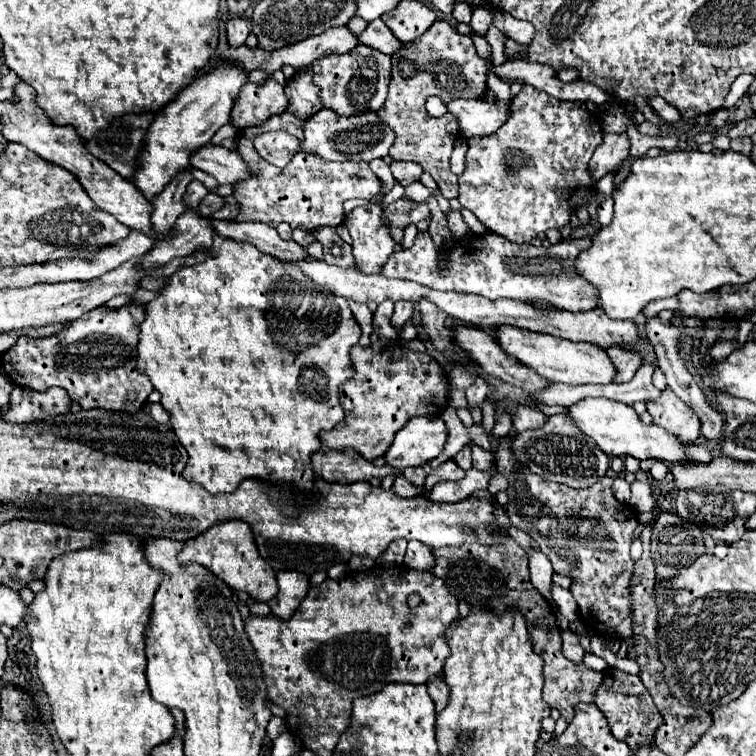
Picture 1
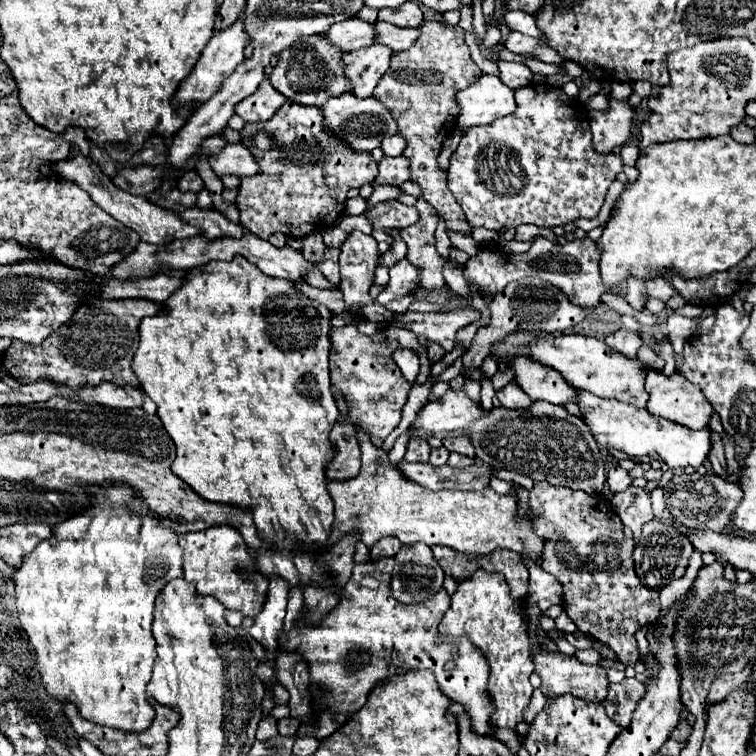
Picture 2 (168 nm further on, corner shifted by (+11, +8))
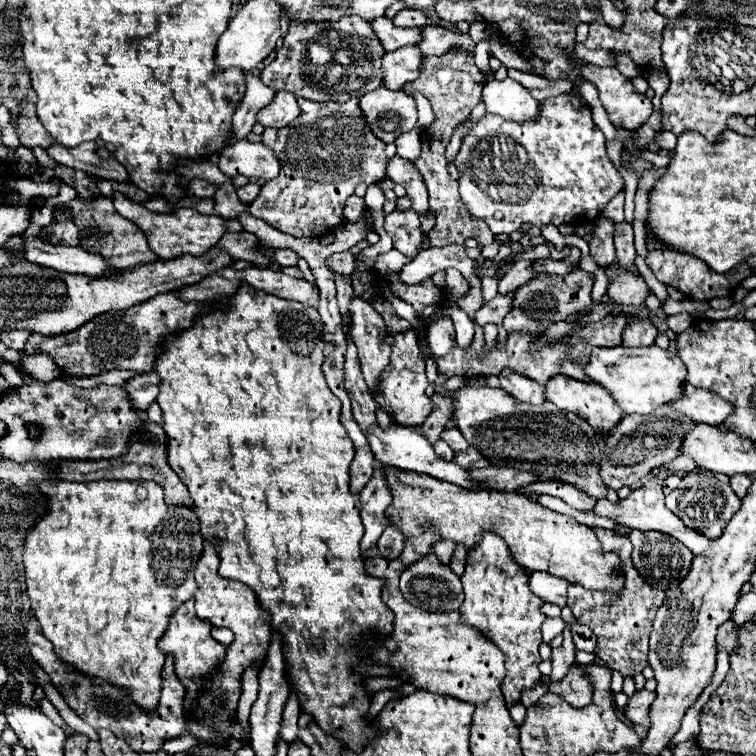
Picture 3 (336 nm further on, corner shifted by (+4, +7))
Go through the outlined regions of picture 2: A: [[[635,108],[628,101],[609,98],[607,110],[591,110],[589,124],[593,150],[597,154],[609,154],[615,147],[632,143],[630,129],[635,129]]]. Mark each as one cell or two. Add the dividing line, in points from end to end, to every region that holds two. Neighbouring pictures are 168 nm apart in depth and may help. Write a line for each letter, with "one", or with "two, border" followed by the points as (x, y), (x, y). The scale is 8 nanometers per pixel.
A: one

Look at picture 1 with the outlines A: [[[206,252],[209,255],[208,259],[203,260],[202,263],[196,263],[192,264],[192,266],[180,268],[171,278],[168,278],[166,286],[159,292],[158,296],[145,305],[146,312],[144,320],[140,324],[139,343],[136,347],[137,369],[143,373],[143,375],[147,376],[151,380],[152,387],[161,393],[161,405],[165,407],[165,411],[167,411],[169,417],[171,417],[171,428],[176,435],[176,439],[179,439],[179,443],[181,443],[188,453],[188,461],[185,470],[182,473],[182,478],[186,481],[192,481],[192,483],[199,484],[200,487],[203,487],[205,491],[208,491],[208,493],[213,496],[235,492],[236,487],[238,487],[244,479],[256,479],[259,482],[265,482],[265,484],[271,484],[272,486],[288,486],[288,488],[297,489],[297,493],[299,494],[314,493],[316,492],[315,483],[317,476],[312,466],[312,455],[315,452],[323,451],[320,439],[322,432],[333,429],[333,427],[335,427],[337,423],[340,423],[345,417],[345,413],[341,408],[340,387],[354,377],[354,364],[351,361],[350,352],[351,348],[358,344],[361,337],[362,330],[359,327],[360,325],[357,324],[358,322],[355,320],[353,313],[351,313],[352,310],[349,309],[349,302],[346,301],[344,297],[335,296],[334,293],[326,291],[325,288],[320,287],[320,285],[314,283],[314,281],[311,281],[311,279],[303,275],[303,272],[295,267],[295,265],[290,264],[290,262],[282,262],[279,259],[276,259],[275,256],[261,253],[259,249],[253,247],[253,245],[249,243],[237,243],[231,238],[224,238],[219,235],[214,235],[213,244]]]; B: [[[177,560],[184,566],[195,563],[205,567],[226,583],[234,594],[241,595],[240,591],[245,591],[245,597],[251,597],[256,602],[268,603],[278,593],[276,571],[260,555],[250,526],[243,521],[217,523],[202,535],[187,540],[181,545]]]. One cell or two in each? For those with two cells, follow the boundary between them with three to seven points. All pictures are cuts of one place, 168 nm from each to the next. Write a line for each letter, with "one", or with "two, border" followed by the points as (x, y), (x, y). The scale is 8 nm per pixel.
A: one
B: one

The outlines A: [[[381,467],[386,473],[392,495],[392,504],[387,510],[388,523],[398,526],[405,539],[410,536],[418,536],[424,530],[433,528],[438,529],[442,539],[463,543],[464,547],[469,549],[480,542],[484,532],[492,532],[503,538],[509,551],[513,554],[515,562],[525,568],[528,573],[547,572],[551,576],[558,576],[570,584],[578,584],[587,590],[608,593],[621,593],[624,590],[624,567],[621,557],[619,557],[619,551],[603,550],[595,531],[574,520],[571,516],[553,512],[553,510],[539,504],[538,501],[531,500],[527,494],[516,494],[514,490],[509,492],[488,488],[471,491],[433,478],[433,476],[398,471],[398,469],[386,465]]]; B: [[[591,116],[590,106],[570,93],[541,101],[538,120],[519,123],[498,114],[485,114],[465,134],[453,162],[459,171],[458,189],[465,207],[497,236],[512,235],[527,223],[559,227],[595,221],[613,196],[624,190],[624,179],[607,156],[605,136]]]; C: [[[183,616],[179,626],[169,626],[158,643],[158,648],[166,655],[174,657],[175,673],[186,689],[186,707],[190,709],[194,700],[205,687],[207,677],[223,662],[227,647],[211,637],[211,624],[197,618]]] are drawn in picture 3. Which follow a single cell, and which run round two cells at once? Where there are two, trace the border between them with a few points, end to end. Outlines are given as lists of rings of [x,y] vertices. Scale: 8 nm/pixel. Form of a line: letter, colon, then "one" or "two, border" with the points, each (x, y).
A: one
B: one
C: one

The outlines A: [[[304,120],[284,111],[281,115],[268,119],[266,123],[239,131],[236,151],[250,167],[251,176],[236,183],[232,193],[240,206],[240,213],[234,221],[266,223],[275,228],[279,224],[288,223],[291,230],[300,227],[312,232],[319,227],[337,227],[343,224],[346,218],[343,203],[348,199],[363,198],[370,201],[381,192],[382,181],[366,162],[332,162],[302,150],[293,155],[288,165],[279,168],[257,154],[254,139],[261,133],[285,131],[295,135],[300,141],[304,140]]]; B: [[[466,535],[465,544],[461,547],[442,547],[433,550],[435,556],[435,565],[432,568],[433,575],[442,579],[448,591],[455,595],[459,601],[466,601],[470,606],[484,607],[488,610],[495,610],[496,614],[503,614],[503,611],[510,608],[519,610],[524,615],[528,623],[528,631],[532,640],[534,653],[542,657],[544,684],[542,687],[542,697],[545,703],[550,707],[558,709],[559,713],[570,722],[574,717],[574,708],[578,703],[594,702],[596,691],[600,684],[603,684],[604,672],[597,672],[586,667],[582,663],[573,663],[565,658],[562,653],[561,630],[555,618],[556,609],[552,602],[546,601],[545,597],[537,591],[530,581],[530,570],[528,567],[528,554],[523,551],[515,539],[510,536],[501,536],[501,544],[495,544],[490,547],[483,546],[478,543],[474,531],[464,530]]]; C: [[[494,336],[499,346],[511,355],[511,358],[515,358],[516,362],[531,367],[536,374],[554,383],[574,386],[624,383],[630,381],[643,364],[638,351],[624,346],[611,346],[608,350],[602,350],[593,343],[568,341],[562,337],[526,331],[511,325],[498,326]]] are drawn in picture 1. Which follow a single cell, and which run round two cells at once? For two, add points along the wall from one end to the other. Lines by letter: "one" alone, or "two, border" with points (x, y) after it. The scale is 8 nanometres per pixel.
A: one
B: one
C: two, border (606, 350), (615, 367), (615, 381)

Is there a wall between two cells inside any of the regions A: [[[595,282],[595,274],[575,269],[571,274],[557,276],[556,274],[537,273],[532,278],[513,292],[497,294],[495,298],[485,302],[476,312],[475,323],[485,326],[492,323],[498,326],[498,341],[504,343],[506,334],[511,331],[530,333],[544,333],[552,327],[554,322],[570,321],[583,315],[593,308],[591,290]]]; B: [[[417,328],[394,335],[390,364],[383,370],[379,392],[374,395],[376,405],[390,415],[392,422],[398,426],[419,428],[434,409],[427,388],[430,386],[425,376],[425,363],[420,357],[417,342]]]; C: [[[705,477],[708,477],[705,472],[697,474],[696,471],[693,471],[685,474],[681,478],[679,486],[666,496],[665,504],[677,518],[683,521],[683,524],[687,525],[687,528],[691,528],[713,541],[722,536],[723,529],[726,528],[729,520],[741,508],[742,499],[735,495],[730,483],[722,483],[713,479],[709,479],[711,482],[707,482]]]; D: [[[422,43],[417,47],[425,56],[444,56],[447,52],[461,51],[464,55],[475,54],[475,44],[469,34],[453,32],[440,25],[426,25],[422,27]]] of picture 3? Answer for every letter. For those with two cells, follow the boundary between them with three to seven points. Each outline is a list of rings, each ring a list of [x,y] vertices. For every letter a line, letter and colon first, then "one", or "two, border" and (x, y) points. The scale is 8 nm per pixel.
A: two, border (516, 290), (513, 304), (502, 321), (502, 325), (508, 331)
B: one
C: one
D: one

